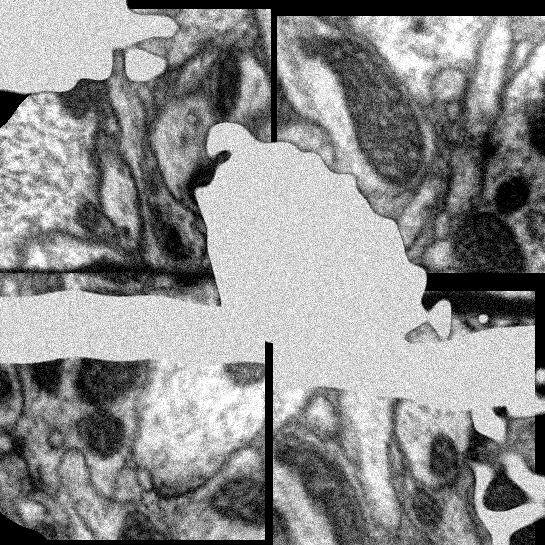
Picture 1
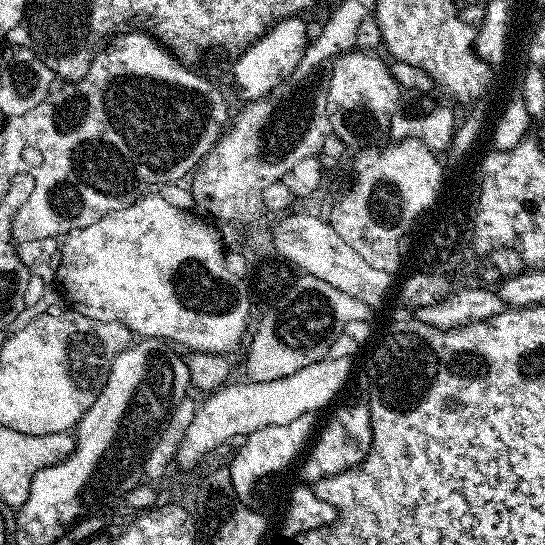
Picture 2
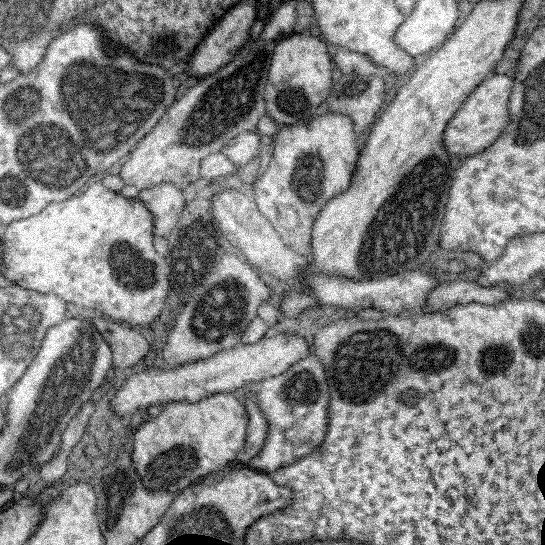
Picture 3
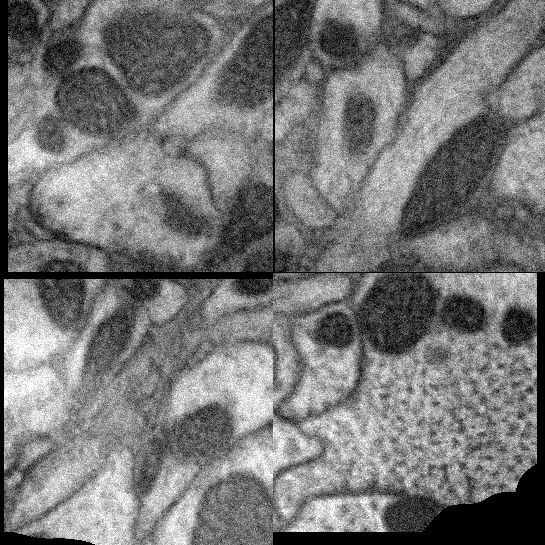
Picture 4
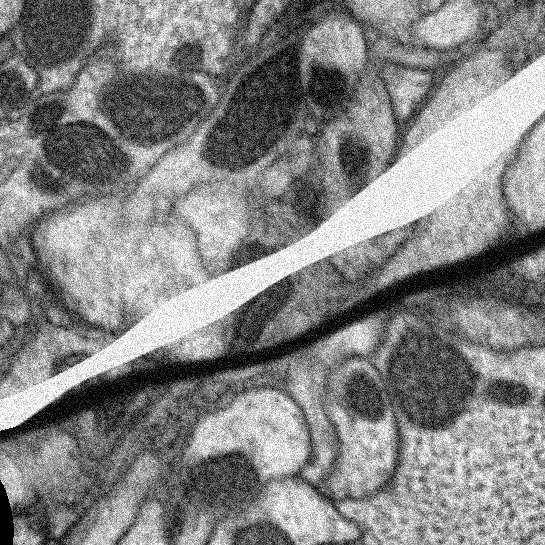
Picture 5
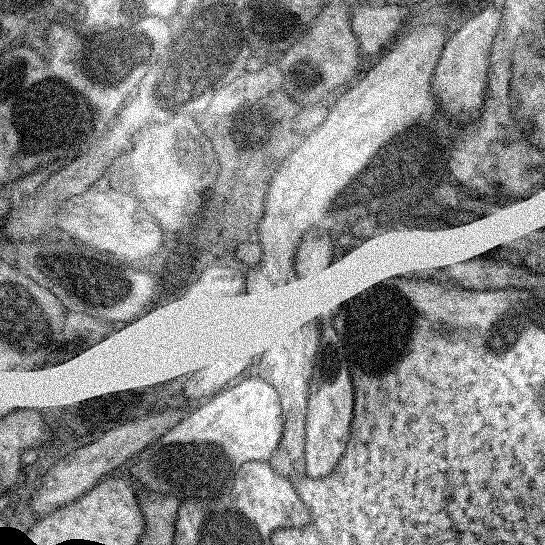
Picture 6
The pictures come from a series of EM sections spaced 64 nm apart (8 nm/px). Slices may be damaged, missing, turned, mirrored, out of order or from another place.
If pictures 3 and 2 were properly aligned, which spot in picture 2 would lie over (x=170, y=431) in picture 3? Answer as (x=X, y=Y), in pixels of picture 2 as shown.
(x=260, y=457)

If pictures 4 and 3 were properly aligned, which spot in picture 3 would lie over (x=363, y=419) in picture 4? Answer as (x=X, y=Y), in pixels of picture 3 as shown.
(x=331, y=469)

